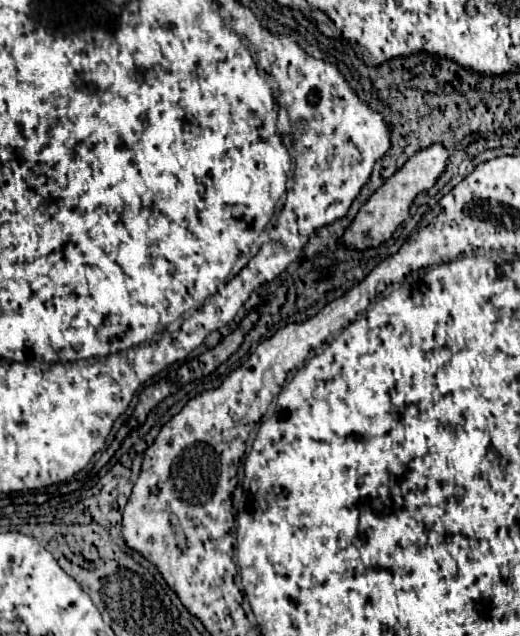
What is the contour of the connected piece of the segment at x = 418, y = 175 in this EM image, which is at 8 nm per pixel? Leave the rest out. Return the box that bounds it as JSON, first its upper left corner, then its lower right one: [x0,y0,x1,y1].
[341,144,447,250]

